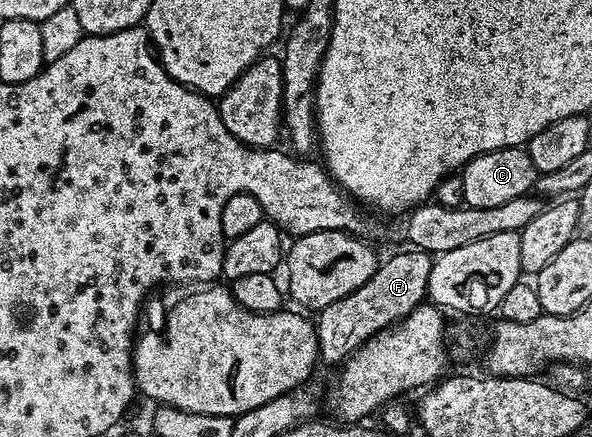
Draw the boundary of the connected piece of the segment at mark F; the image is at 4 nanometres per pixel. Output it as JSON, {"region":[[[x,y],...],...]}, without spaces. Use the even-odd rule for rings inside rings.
{"region":[[[422,251],[407,252],[411,253],[395,253],[388,261],[386,258],[373,279],[369,279],[365,287],[357,287],[353,295],[345,295],[345,299],[337,299],[337,303],[329,303],[329,307],[318,310],[319,356],[324,362],[338,366],[359,350],[373,334],[389,328],[409,315],[409,311],[424,304],[433,257]]]}

